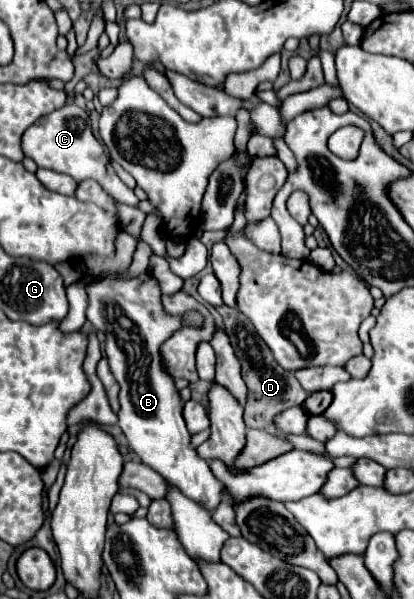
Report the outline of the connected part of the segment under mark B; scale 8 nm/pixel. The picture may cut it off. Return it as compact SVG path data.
M140 274L138 278L102 278L102 280L94 280L92 284L86 284L86 294L88 294L88 310L86 310L86 318L92 322L92 326L96 330L104 330L106 334L106 360L110 366L110 372L114 374L114 378L120 384L120 428L126 436L126 446L138 456L138 460L146 466L150 466L152 470L156 470L158 474L162 474L170 484L174 484L184 496L188 496L190 500L202 504L206 510L216 508L216 504L220 504L222 500L222 482L216 480L216 476L212 474L210 466L206 460L202 460L196 454L196 448L192 446L192 434L186 428L186 422L182 418L182 408L184 402L180 398L180 392L176 390L174 378L166 372L164 364L162 364L162 356L160 356L160 346L164 344L164 340L168 340L172 336L172 332L184 328L184 326L192 326L192 328L202 328L204 326L204 316L196 310L186 312L184 316L170 316L164 312L162 306L162 292L158 286L158 280L152 274Z

